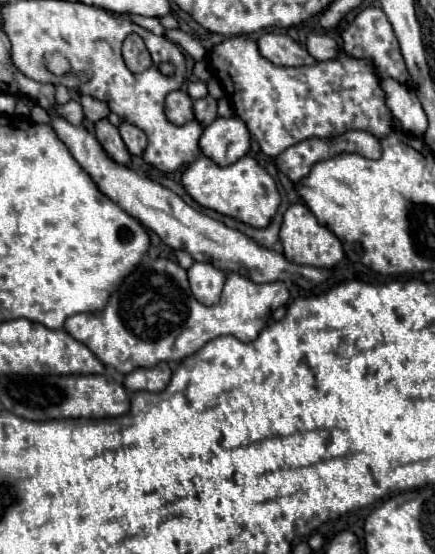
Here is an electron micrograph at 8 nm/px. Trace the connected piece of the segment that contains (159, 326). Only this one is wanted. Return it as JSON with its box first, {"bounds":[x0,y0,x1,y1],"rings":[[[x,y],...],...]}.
{"bounds":[64,257,290,375],"rings":[[[144,257],[138,267],[124,277],[102,311],[72,315],[66,319],[64,329],[100,357],[104,365],[126,375],[136,367],[154,367],[160,361],[182,361],[202,349],[206,341],[220,335],[234,335],[244,343],[254,341],[270,313],[286,305],[288,299],[290,291],[284,281],[254,283],[240,273],[230,273],[220,303],[206,307],[190,295],[186,271],[178,263]]]}

